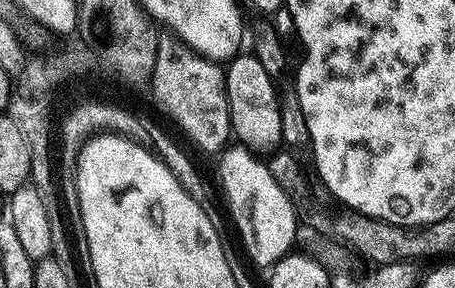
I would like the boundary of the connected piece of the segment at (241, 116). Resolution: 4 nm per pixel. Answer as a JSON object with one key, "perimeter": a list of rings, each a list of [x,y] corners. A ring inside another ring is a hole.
{"perimeter":[[[238,55],[225,66],[226,94],[233,136],[251,151],[274,151],[284,140],[282,131],[282,104],[274,91],[275,78],[264,71],[264,63],[253,55]]]}

